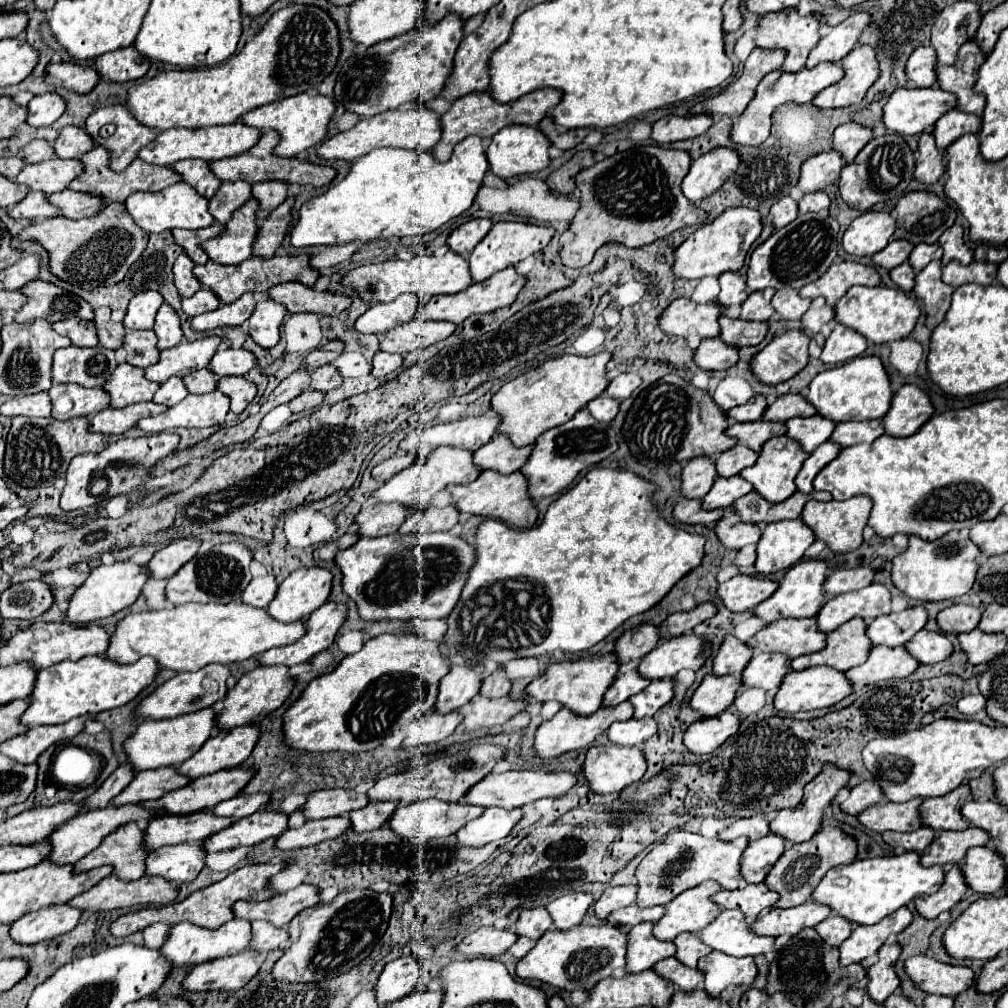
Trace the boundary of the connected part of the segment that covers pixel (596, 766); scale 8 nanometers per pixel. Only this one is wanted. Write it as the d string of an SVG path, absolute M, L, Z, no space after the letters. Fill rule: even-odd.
M598 745L590 747L584 775L594 793L614 793L640 781L646 773L646 757L638 747Z

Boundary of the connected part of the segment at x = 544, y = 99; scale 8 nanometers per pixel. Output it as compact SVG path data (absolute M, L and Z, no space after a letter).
M538 89L534 93L528 93L512 103L496 103L490 93L470 93L470 95L464 95L460 99L456 99L450 109L446 113L442 113L440 117L440 131L442 131L442 137L438 141L436 147L432 147L432 155L434 159L438 161L446 161L454 149L456 143L460 143L464 137L468 135L478 135L482 139L490 139L492 135L496 135L502 127L508 127L508 125L528 125L528 127L538 127L540 119L548 115L550 107L556 107L558 101L560 101L562 93L558 89Z

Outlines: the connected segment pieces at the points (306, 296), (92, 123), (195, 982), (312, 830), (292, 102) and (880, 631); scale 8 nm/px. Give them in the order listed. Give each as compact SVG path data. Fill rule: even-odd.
M280 283L270 287L268 297L286 307L288 313L316 313L316 315L340 315L350 307L352 299L346 295L334 295L328 291L314 291L300 283Z
M112 105L112 107L102 107L94 111L86 119L84 131L94 139L96 145L102 145L106 147L106 151L110 151L112 171L126 169L136 159L138 149L146 147L156 137L156 133L150 127L140 125L124 105ZM108 123L116 125L116 133L104 139L100 137L100 127Z
M246 949L238 955L228 955L226 959L214 959L214 963L202 963L202 967L194 967L184 979L184 987L188 991L222 991L222 989L236 991L258 973L260 963L262 963L262 957L254 949Z
M348 815L342 817L328 817L328 819L316 819L316 821L306 821L298 829L288 829L284 835L278 837L276 847L278 849L300 849L300 847L310 847L326 839L334 839L342 833L350 831L350 819Z
M300 93L300 95L294 95L294 97L286 97L286 99L262 105L262 107L246 113L244 117L240 117L240 121L244 125L256 127L260 131L264 131L264 129L276 131L280 135L280 141L274 147L274 155L278 155L278 157L296 157L302 151L306 151L308 147L318 145L326 137L328 121L330 121L332 113L334 113L334 103L328 97L318 95L318 93L314 93L314 95Z
M922 605L908 607L900 613L888 613L874 623L868 625L868 637L872 639L874 645L888 645L888 647L898 647L906 645L928 621L928 613Z

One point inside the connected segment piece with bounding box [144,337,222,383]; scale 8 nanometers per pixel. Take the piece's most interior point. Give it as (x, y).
(178, 361)

